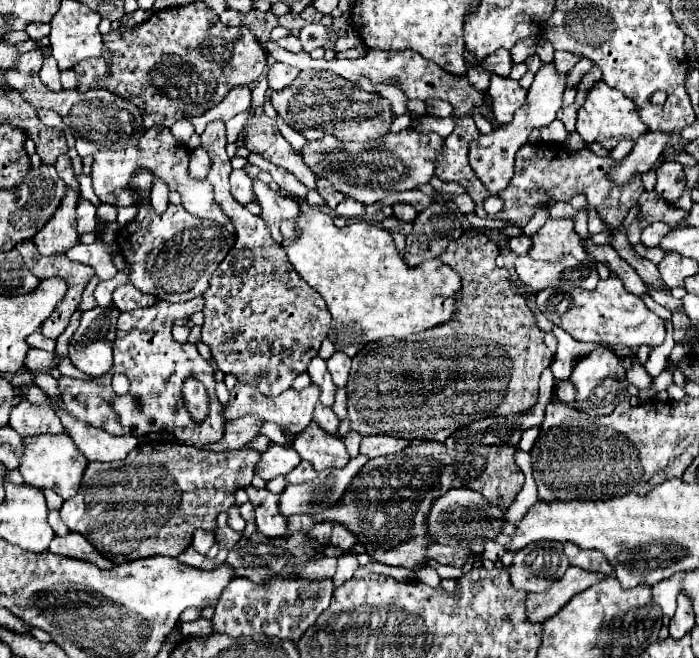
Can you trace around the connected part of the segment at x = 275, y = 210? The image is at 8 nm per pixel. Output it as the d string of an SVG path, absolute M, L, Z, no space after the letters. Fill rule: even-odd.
M254 179L254 193L256 193L256 201L262 207L262 219L268 225L272 237L276 243L282 245L282 233L280 233L280 223L282 221L296 221L296 217L300 215L300 205L294 197L286 197L280 195L276 191L272 191L268 185L264 185L260 179Z

